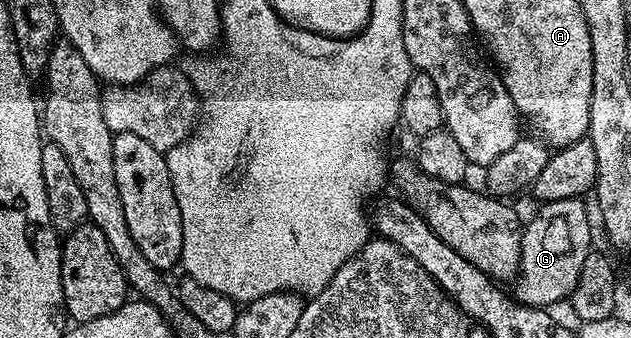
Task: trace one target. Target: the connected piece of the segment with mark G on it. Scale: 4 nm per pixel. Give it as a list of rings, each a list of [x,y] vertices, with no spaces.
[[[579,197],[546,201],[539,206],[540,210],[532,217],[532,222],[522,229],[520,244],[520,272],[515,278],[514,297],[521,305],[533,307],[552,307],[555,301],[567,302],[571,298],[574,287],[578,283],[578,275],[582,275],[582,263],[586,263],[589,253],[593,252],[592,225],[588,222],[588,209]]]

